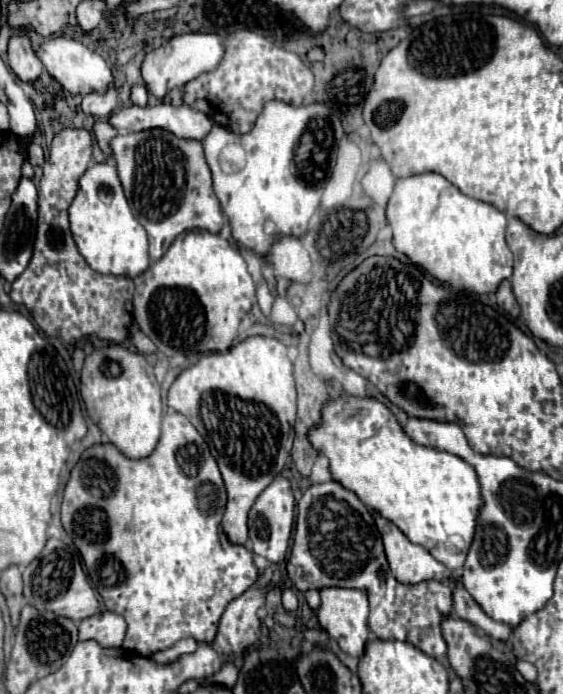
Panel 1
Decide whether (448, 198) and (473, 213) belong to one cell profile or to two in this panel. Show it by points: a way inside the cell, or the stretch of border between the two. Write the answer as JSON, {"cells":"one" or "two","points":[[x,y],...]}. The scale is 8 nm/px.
{"cells":"one","points":[[465,218]]}

